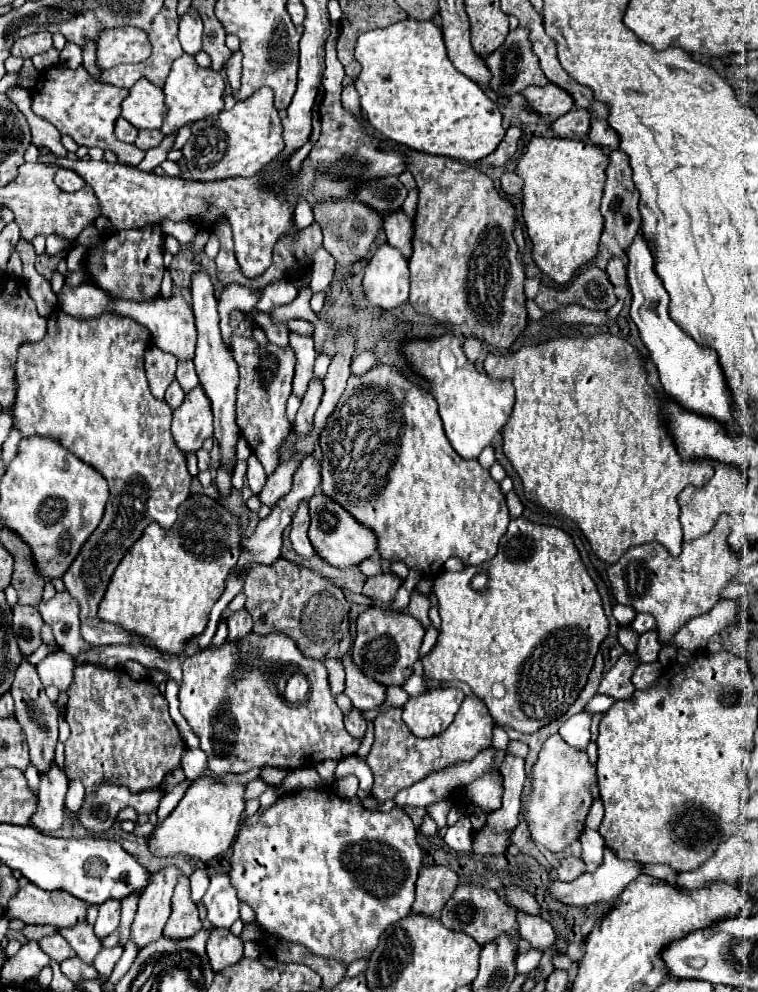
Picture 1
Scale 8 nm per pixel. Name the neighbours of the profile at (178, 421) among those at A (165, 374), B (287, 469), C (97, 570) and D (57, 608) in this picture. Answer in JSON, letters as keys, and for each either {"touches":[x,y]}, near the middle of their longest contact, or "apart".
{"A":"apart","B":"apart","C":{"touches":[172,438]},"D":"apart"}

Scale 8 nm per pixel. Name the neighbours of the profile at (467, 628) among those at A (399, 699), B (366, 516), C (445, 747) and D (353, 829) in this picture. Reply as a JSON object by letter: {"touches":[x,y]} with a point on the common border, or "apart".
{"A":"apart","B":{"touches":[495,553]},"C":{"touches":[486,707]},"D":"apart"}

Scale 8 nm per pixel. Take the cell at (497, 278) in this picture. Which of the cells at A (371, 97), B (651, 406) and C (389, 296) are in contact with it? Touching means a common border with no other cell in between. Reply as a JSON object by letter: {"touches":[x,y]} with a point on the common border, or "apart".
{"A":{"touches":[435,155]},"B":{"touches":[498,351]},"C":{"touches":[409,280]}}

